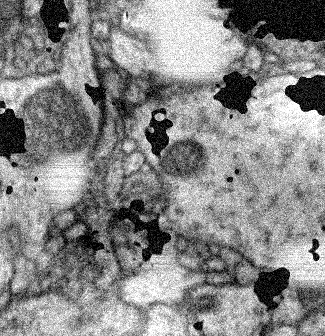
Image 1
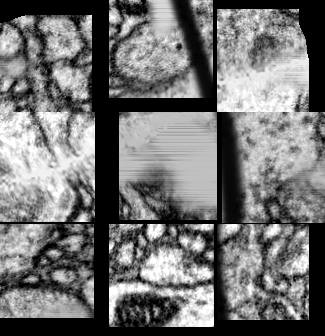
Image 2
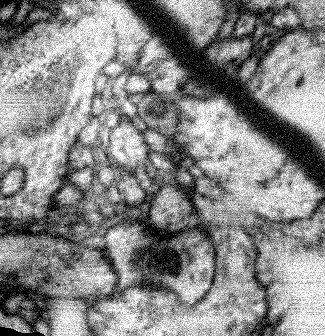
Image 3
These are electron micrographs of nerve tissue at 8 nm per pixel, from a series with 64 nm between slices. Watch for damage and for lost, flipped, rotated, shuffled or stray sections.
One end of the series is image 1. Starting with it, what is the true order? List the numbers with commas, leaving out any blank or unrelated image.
1, 3, 2

